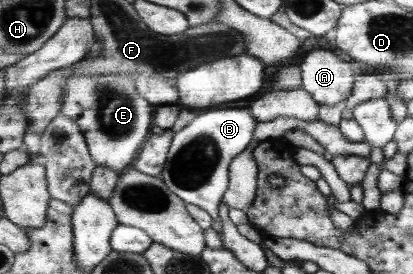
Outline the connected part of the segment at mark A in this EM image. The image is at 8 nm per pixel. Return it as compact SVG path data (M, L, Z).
M312 50L306 54L306 58L299 65L301 70L301 86L317 103L327 105L342 104L354 90L354 84L358 78L358 72L352 62L344 62L340 56L328 52L328 50Z

